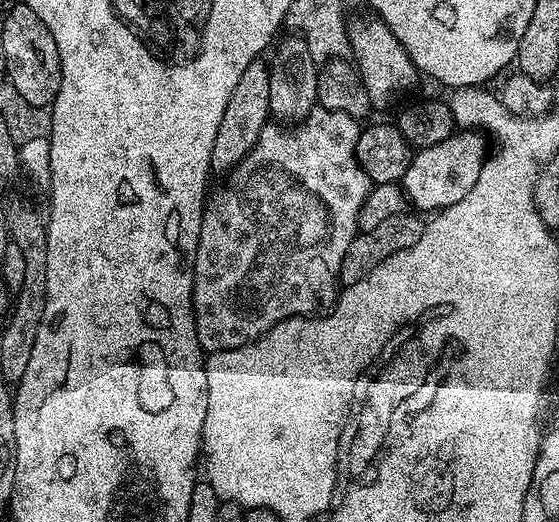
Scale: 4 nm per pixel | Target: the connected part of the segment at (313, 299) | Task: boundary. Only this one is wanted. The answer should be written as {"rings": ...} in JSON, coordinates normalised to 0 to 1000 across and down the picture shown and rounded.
{"rings":[[[578,209],[560,211],[546,228],[521,243],[499,239],[490,232],[478,234],[476,245],[465,255],[453,285],[420,316],[417,328],[403,337],[404,352],[385,374],[381,368],[379,379],[361,406],[361,437],[347,502],[347,613],[363,674],[381,676],[406,672],[417,665],[435,665],[438,657],[447,657],[451,651],[479,640],[501,615],[560,605],[567,598],[562,594],[581,573],[596,575],[599,571],[608,550],[605,525],[608,508],[615,500],[615,485],[623,485],[635,450],[642,448],[640,410],[665,360],[662,343],[640,314],[637,301],[642,257],[642,230],[624,222],[623,216]]]}

